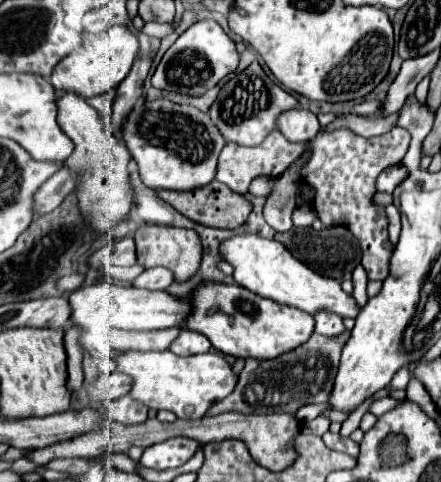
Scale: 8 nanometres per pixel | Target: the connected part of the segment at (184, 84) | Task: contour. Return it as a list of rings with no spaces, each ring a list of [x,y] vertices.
[[[209,18],[195,22],[177,38],[177,42],[161,58],[151,78],[151,84],[167,92],[201,96],[209,88],[217,86],[217,82],[223,80],[227,74],[235,72],[237,66],[239,66],[239,54],[235,50],[235,42],[225,34],[225,30],[215,20]]]

